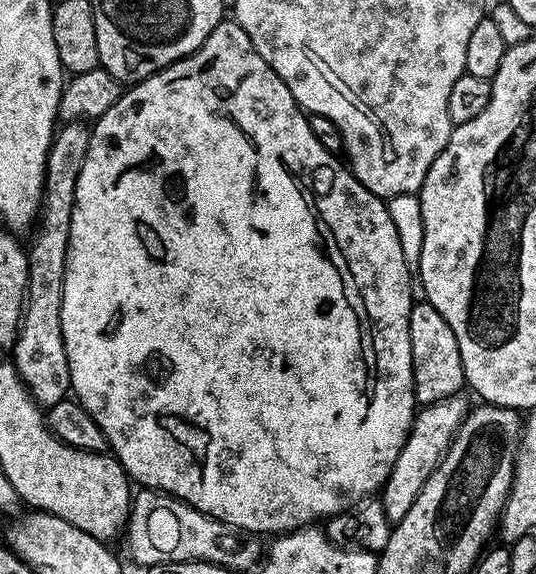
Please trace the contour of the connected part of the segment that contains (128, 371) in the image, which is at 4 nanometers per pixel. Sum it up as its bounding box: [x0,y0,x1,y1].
[63,19,418,535]

